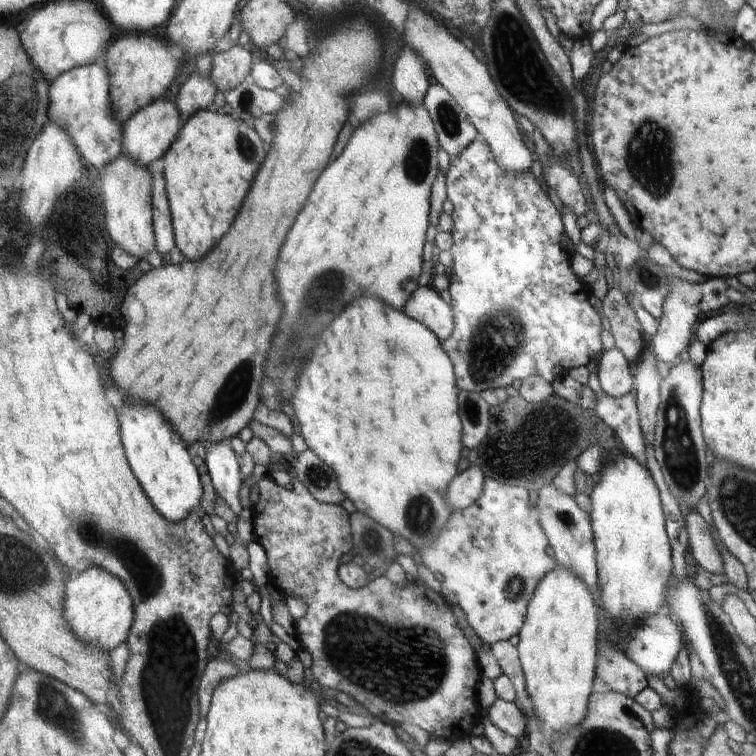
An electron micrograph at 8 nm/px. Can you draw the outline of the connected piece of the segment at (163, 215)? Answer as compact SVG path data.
M160 166L154 172L154 204L155 204L155 232L158 238L160 252L172 252L176 248L176 232L172 224L172 210L166 190L166 178L160 172Z

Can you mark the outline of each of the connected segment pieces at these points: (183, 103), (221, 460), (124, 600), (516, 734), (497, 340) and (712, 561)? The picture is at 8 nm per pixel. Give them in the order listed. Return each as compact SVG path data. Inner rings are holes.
M196 71L191 75L181 88L177 99L182 112L182 124L188 124L188 121L198 112L208 110L207 108L216 100L220 91L211 73L200 74Z
M229 442L212 444L207 449L207 458L213 485L218 491L221 503L228 505L239 517L243 507L240 502L240 488L242 473L240 471L240 458Z
M90 568L88 572L70 575L66 592L66 616L76 634L86 640L84 644L96 644L110 652L128 640L136 620L136 610L134 600L120 578L106 570Z
M496 699L488 708L488 718L494 726L517 739L530 730L528 720L516 701Z
M476 138L474 142L468 144L463 152L458 156L452 156L449 162L449 168L445 174L446 178L446 194L447 199L452 202L454 207L451 217L454 225L450 234L454 244L450 248L453 256L454 266L450 268L450 286L449 292L451 296L451 309L453 312L454 332L450 338L442 341L443 348L447 351L448 356L454 362L455 380L458 382L459 390L481 393L483 390L496 389L496 386L510 386L510 382L516 378L524 380L526 376L542 376L546 382L554 382L559 376L568 373L572 368L586 366L590 362L590 356L594 356L599 360L602 354L602 344L600 344L600 316L598 312L588 304L588 296L590 296L590 286L586 286L586 282L574 276L568 256L572 256L568 250L560 246L560 236L564 232L562 216L558 214L558 210L554 208L554 204L548 200L548 196L542 192L542 186L538 186L538 178L534 170L528 170L524 174L514 174L508 172L504 168L500 168L500 164L496 164L495 157L492 156L491 149L486 140Z
M696 508L683 510L689 554L710 574L722 572L722 558L710 535L709 526Z

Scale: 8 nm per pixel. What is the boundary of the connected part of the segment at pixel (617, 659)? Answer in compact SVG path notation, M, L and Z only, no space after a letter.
M604 636L600 637L600 658L596 664L596 678L602 680L612 691L631 699L636 698L636 694L640 694L648 686L640 667L627 657L618 644L608 642Z

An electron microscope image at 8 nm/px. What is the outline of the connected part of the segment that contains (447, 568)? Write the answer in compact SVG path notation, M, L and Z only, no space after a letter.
M486 476L483 495L471 507L452 512L436 542L426 546L417 555L419 562L426 568L444 576L440 592L452 606L458 605L462 608L472 630L491 647L502 641L502 638L508 641L510 636L518 634L520 628L523 628L527 607L535 589L539 587L544 576L556 568L557 562L546 552L546 548L548 537L540 524L538 505L530 504L527 489L518 485L502 484Z

